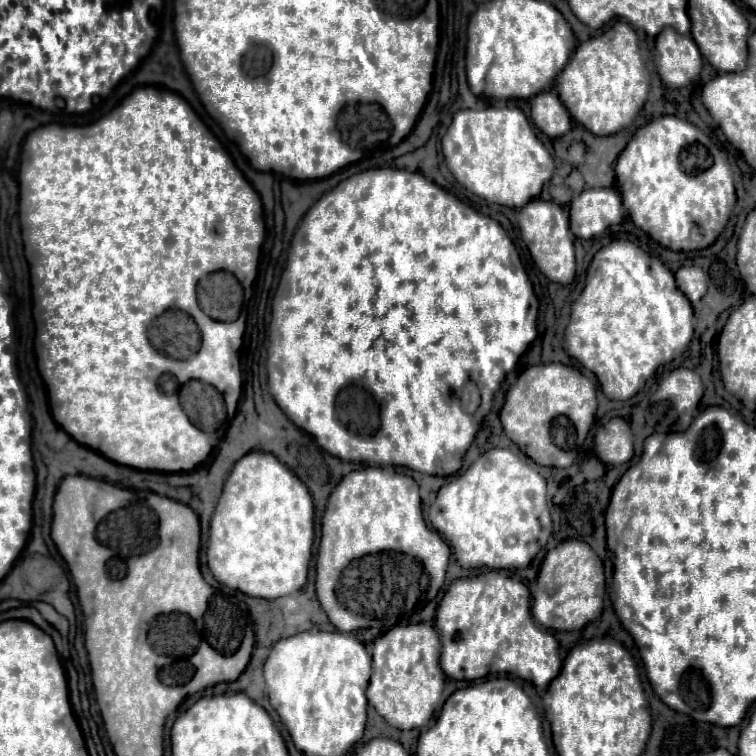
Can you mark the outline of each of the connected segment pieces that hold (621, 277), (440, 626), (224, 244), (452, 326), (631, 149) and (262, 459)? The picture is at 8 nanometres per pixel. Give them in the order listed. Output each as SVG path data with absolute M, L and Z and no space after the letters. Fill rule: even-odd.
M614 240L594 256L594 272L590 274L580 298L572 304L570 324L564 336L566 352L584 368L596 374L602 392L610 400L632 398L660 364L666 364L674 354L688 346L692 338L692 306L690 300L676 288L674 274L654 256L630 240Z
M496 570L474 576L474 578L460 578L454 580L442 602L436 610L436 630L442 638L442 656L440 656L440 668L446 672L448 678L454 680L478 680L488 674L506 674L522 680L530 680L536 688L546 690L548 684L558 676L560 672L560 652L558 652L558 640L542 630L532 614L530 614L530 592L528 588L515 577L504 576Z
M138 86L110 113L86 126L60 126L60 124L46 124L32 130L24 140L22 150L22 166L20 166L20 226L22 226L22 240L24 240L24 256L30 264L30 280L32 280L32 298L34 298L34 320L36 320L36 360L40 376L48 388L48 400L54 420L80 444L100 452L112 462L136 468L136 470L160 470L160 472L188 472L196 468L214 448L214 434L200 432L184 413L178 394L159 390L160 383L164 382L164 374L172 374L180 384L196 378L216 386L222 396L227 410L228 419L236 414L238 402L243 393L240 360L238 350L244 336L244 326L216 326L218 322L206 316L198 308L196 300L196 282L208 272L228 270L232 272L244 288L252 288L258 270L258 256L265 238L265 222L263 206L260 196L244 174L236 168L228 152L222 144L214 138L209 128L200 120L192 106L176 92L160 88L160 86ZM164 308L180 308L188 312L200 332L202 344L196 356L190 360L172 360L168 354L160 354L162 348L156 348L160 340L156 336L148 336L148 330L156 324L156 316L164 312Z
M372 168L366 172L358 172L350 176L348 180L340 182L328 194L324 194L306 212L298 230L294 232L286 267L274 304L272 304L270 343L266 362L268 390L274 396L276 404L298 428L312 434L318 446L322 446L326 452L346 462L358 462L365 466L388 466L388 464L405 466L424 474L450 476L460 470L462 456L472 444L484 416L490 412L494 394L500 388L504 376L510 370L514 370L518 358L526 352L532 340L537 338L537 331L540 336L545 332L543 313L546 308L547 304L543 299L540 299L539 307L539 301L526 276L526 270L520 262L520 256L510 236L496 220L466 206L454 194L446 192L432 180L424 178L420 172L408 172L400 168ZM466 386L476 386L476 390L480 390L480 396L482 396L480 406L474 412L468 412L466 404L462 402L462 400L468 400Z
M660 116L638 128L616 162L616 184L632 222L664 248L670 248L674 252L690 252L710 246L724 230L736 204L734 180L724 152L720 158L720 148L700 128L678 116ZM694 226L698 226L702 232L702 238L698 242L692 240Z
M248 452L232 468L210 522L208 566L214 578L248 596L274 600L298 592L306 584L314 542L314 502L304 482L270 452Z

